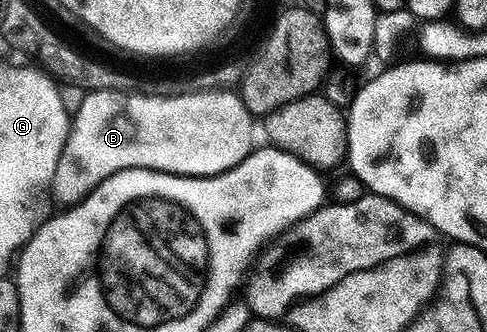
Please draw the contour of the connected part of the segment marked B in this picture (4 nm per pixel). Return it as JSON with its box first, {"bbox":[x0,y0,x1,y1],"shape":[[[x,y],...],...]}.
{"bbox":[51,88,255,206],"shape":[[[96,88],[84,96],[87,97],[70,117],[67,141],[51,181],[51,191],[63,206],[78,204],[105,178],[126,168],[151,168],[155,172],[173,172],[176,176],[217,176],[240,164],[253,151],[251,139],[255,136],[255,128],[251,125],[251,111],[231,90],[146,96],[143,90]]]}

